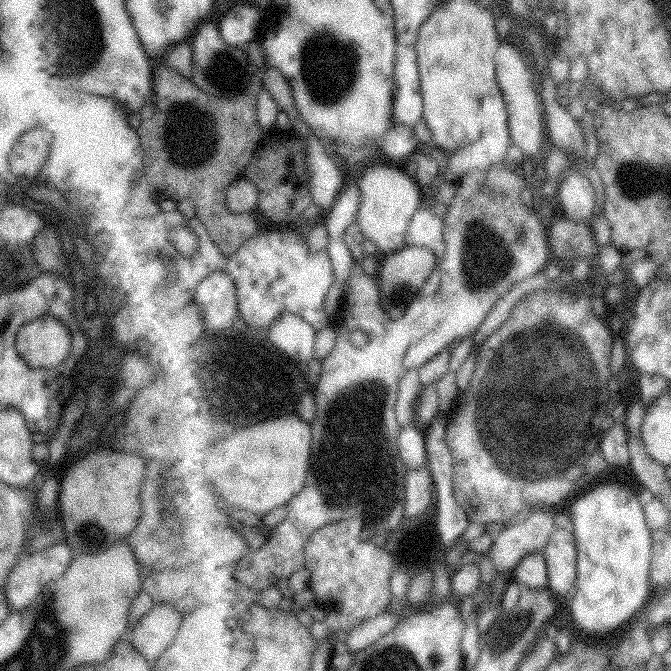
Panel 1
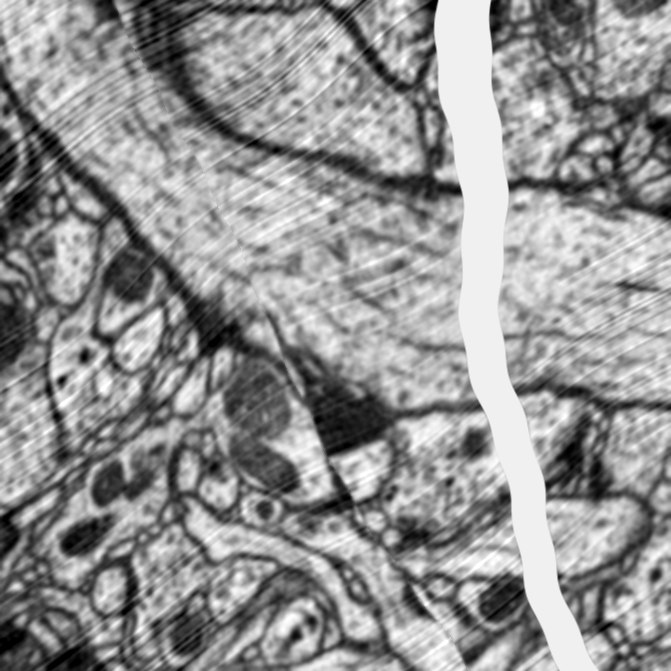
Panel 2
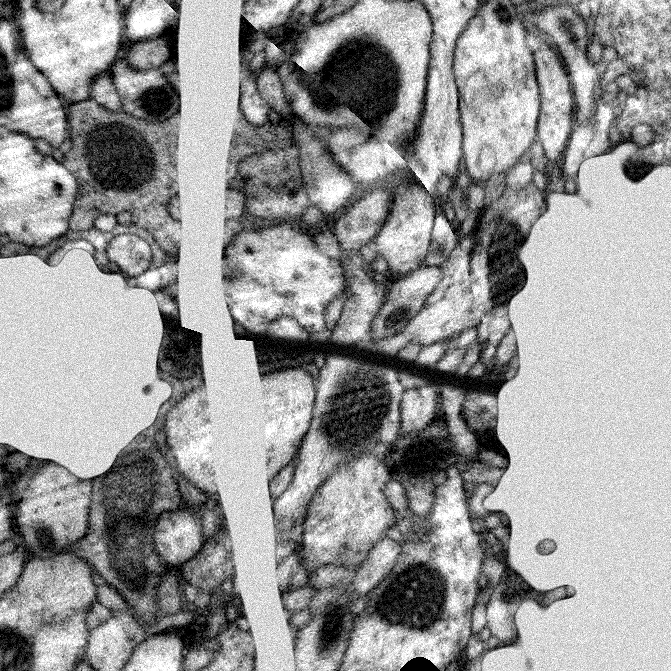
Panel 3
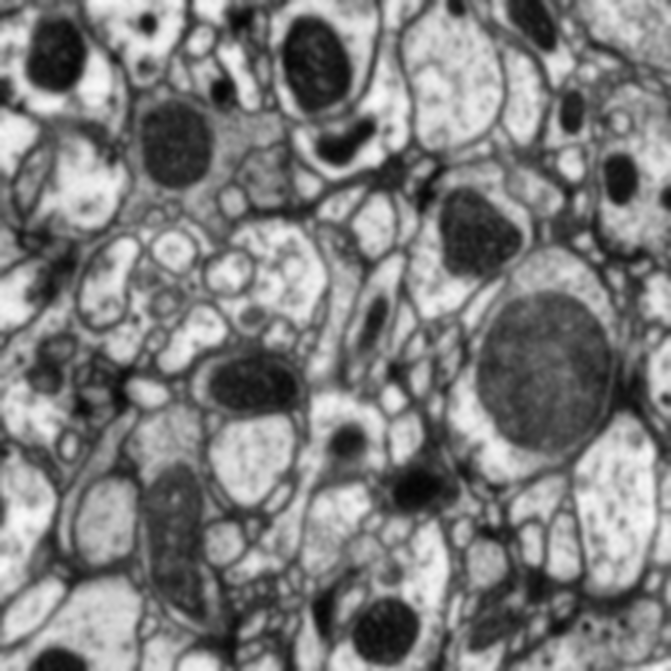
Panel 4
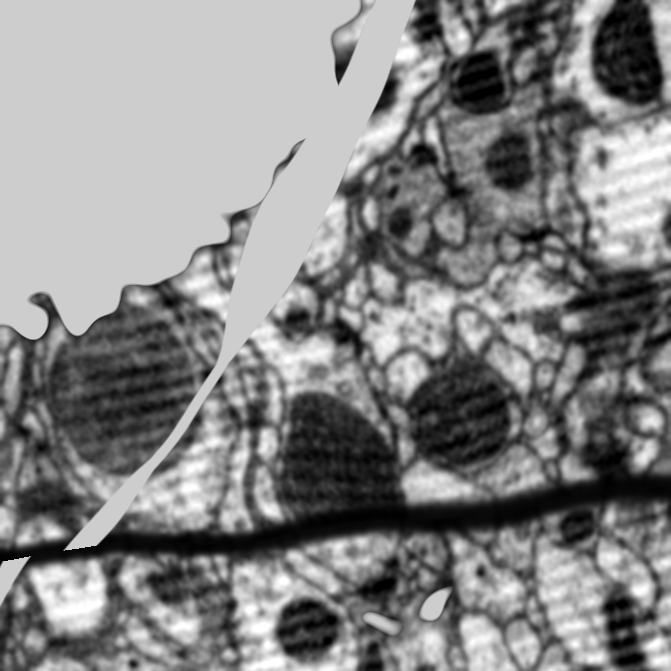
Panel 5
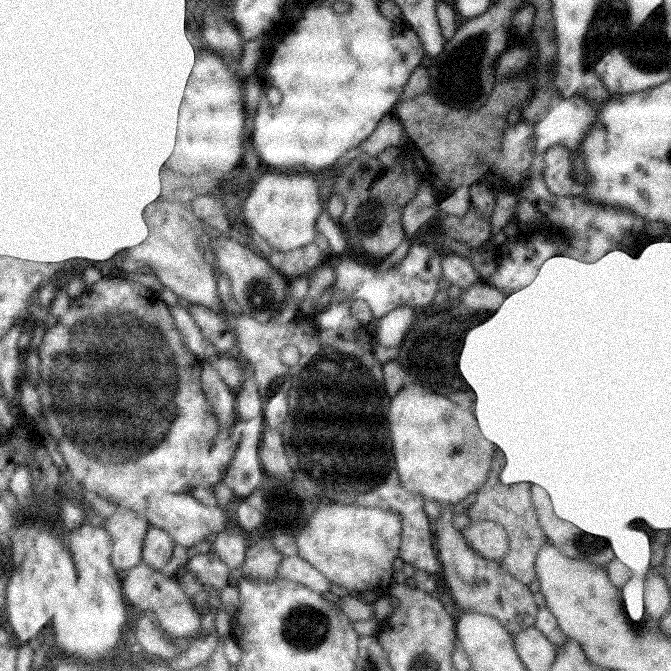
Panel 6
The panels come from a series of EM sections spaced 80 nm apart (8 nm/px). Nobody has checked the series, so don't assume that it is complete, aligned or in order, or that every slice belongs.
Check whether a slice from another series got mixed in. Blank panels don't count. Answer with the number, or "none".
2

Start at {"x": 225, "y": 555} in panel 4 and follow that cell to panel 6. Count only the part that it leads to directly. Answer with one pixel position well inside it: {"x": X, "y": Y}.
{"x": 489, "y": 540}

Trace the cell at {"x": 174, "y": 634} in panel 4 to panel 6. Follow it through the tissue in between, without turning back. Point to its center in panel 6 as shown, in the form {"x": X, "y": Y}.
{"x": 538, "y": 655}

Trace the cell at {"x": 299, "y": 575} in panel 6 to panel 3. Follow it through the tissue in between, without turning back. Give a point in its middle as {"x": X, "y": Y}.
{"x": 384, "y": 554}

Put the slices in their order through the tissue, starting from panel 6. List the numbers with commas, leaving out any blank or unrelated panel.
6, 5, 1, 3, 4

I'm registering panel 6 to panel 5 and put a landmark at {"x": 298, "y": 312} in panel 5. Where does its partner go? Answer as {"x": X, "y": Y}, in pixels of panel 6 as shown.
{"x": 265, "y": 294}

